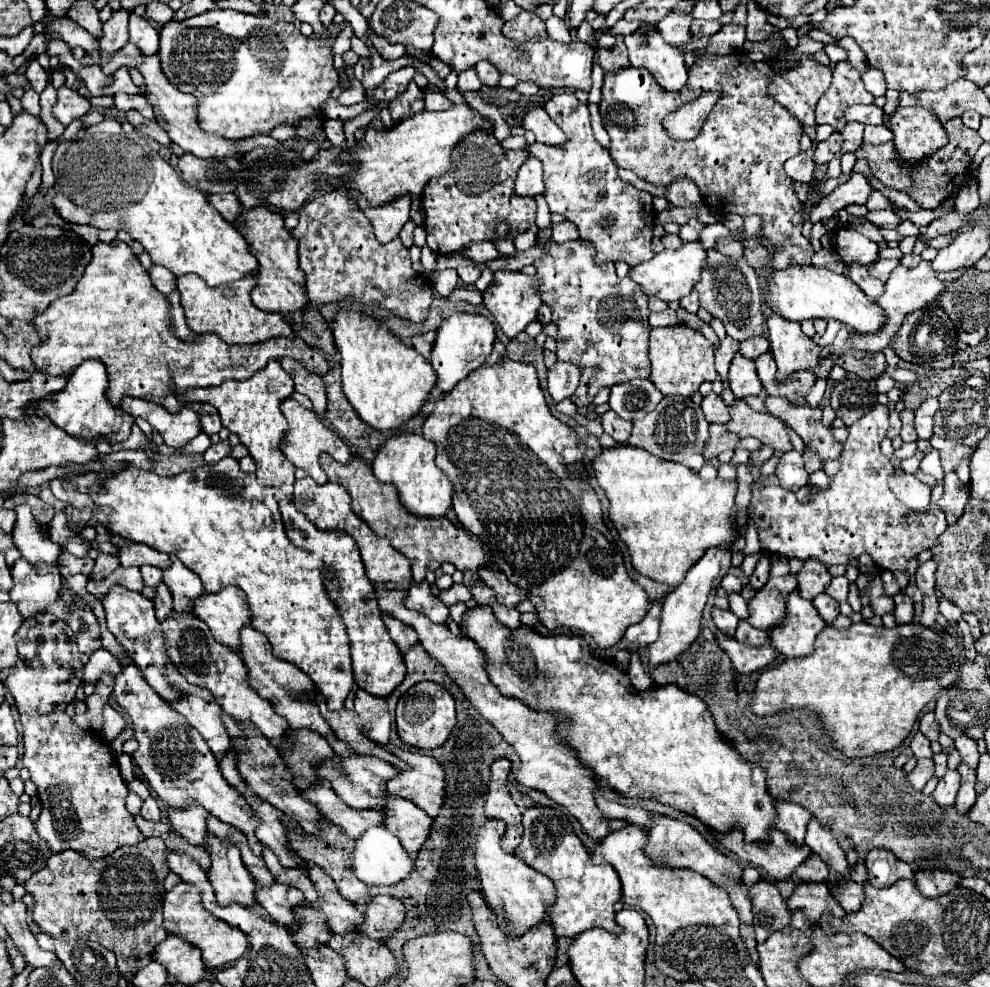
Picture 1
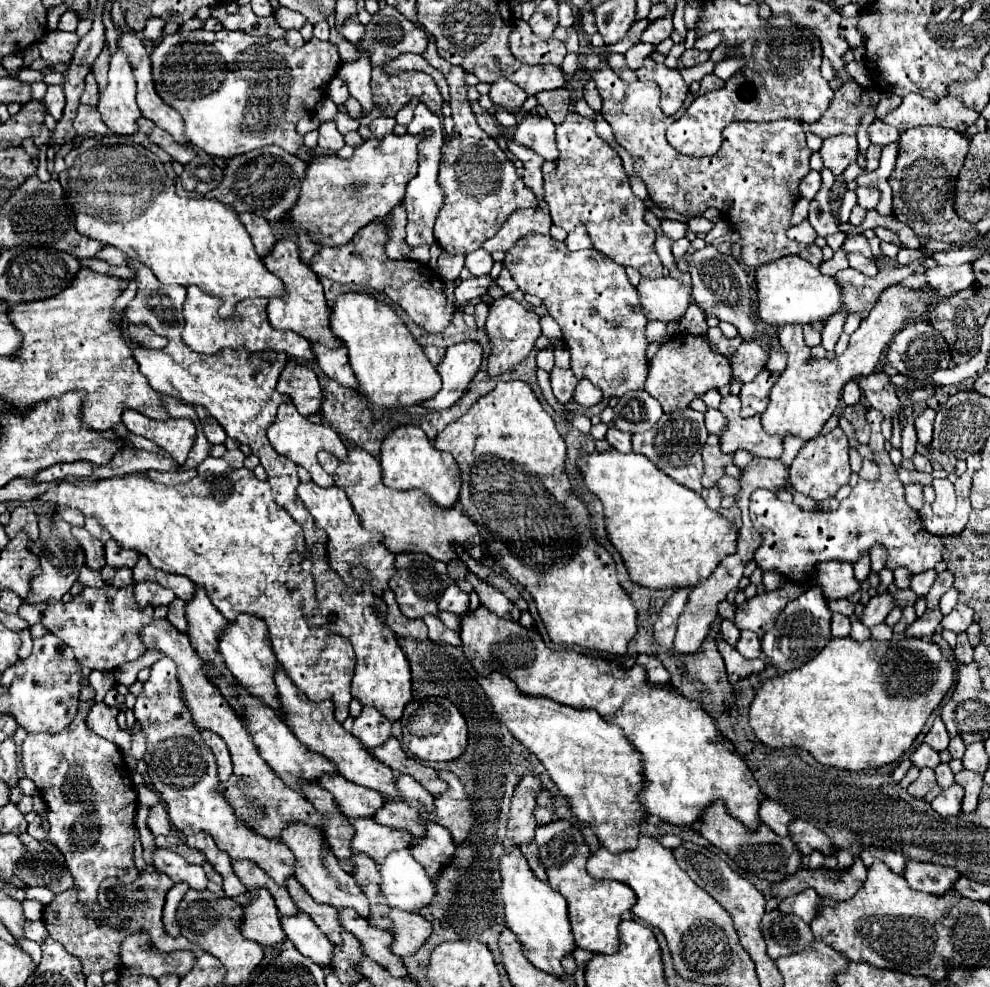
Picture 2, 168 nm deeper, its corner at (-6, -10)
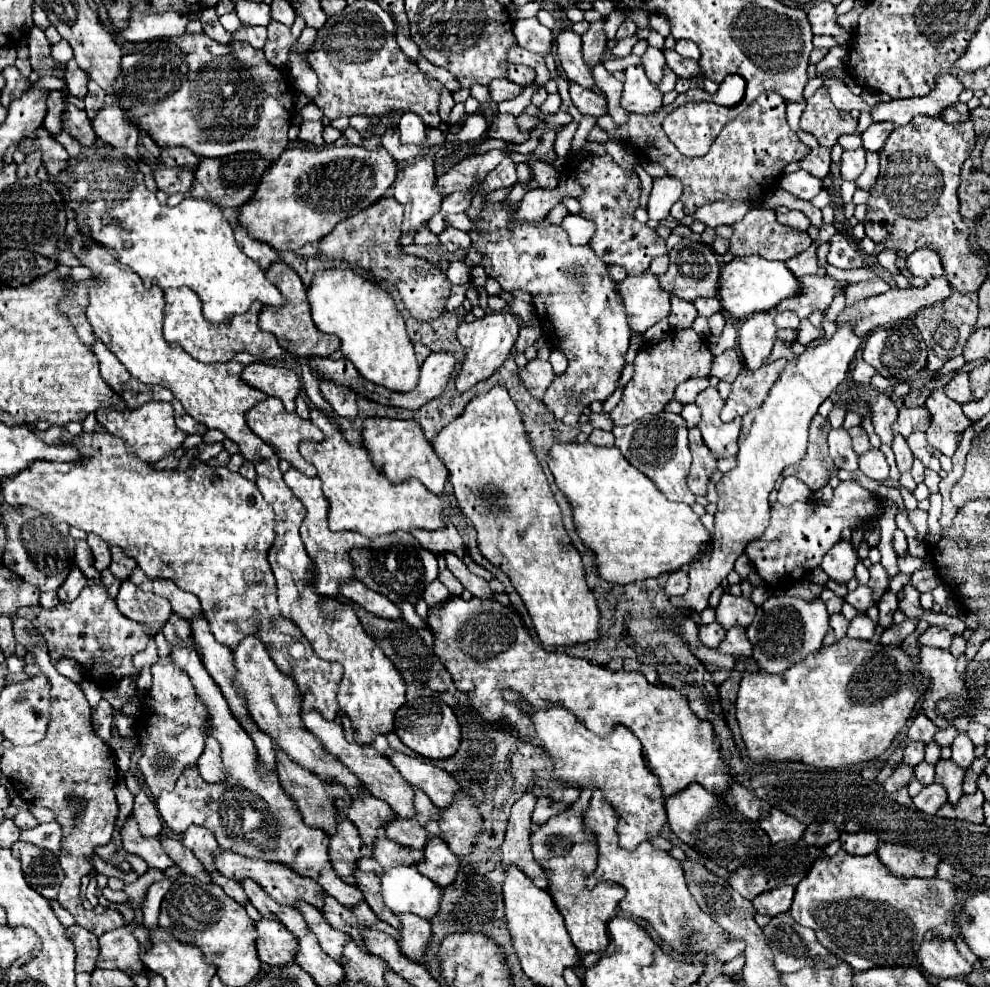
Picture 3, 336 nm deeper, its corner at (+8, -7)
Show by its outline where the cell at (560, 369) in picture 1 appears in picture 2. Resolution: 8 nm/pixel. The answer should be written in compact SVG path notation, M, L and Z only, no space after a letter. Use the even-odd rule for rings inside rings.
M553 368L551 370L551 388L553 388L555 398L561 404L573 402L573 392L575 392L577 382L579 380L573 376L571 370L563 370L563 368Z

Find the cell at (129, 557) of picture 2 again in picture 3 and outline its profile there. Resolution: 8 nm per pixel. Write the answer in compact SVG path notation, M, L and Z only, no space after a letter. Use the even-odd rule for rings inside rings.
M111 547L111 555L113 555L113 561L111 561L111 573L123 583L131 577L131 571L137 567L137 563L131 559L131 557L125 557L123 549L117 549L117 547Z

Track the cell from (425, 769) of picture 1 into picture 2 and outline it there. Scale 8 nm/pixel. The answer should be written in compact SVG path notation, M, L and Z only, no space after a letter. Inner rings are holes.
M439 770L437 776L447 784L447 790L435 796L435 810L423 812L421 818L425 822L433 820L445 826L451 832L455 844L459 844L471 830L471 802L467 800L467 794L455 774Z

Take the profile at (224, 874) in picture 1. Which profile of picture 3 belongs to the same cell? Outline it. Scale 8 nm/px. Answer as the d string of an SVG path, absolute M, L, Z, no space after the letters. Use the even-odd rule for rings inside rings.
M261 919L257 925L257 951L267 967L283 967L295 961L297 939L277 921Z

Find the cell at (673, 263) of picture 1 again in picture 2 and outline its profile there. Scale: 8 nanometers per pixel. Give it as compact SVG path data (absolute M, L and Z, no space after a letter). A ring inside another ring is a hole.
M661 276L657 280L641 278L637 290L641 294L643 312L649 320L681 320L689 308L691 286L673 276Z

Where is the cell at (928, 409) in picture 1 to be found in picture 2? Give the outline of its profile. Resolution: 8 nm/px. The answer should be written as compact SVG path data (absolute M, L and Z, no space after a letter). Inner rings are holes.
M927 408L915 418L915 428L917 428L917 438L923 446L931 444L931 434L933 434L933 420L935 420L935 410Z

